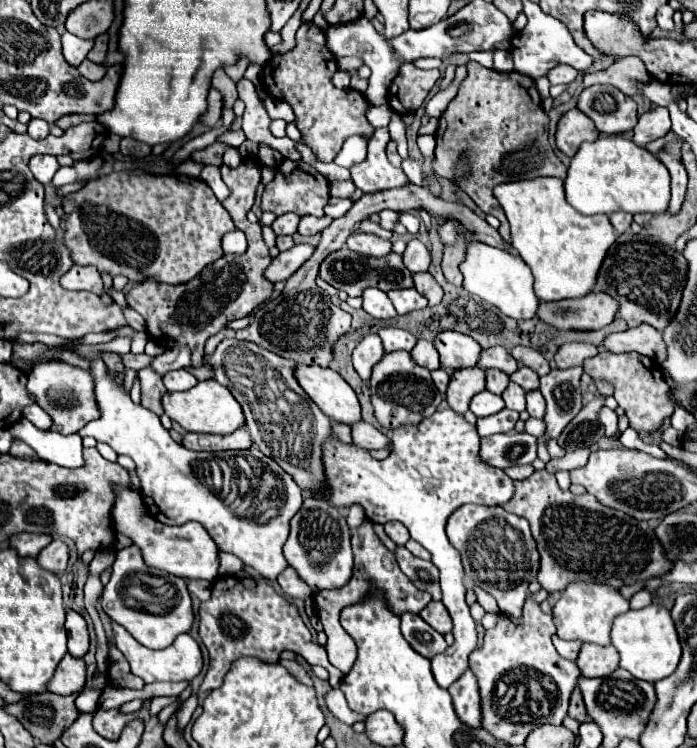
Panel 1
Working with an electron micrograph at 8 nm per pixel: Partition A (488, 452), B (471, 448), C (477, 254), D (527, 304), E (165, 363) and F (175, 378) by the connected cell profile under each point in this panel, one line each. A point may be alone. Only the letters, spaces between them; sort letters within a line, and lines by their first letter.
A
B
C D
E
F

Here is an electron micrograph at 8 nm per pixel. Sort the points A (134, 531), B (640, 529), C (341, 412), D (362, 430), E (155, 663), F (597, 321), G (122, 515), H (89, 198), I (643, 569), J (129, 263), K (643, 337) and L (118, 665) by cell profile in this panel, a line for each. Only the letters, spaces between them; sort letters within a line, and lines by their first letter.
A G
B I
C
D
E
F
H J
K
L

